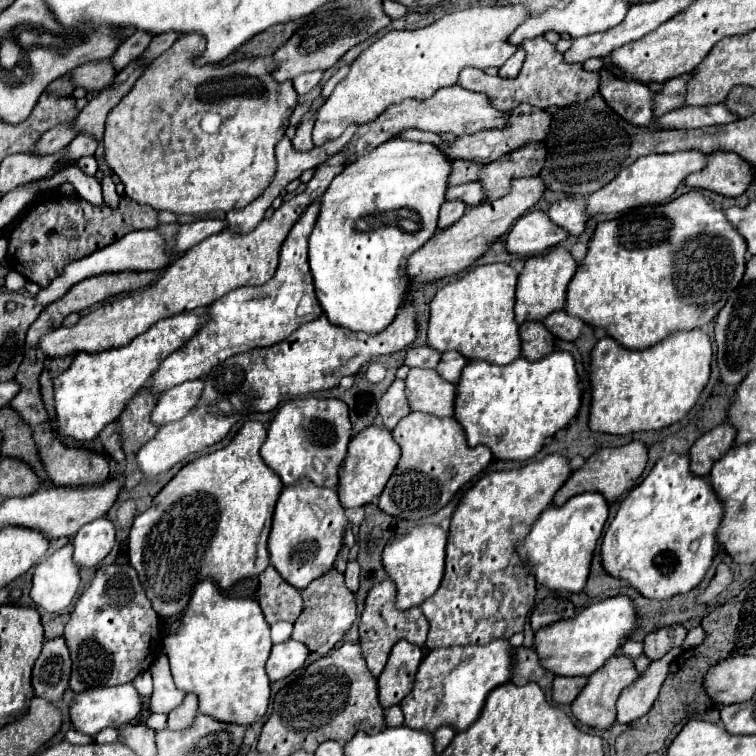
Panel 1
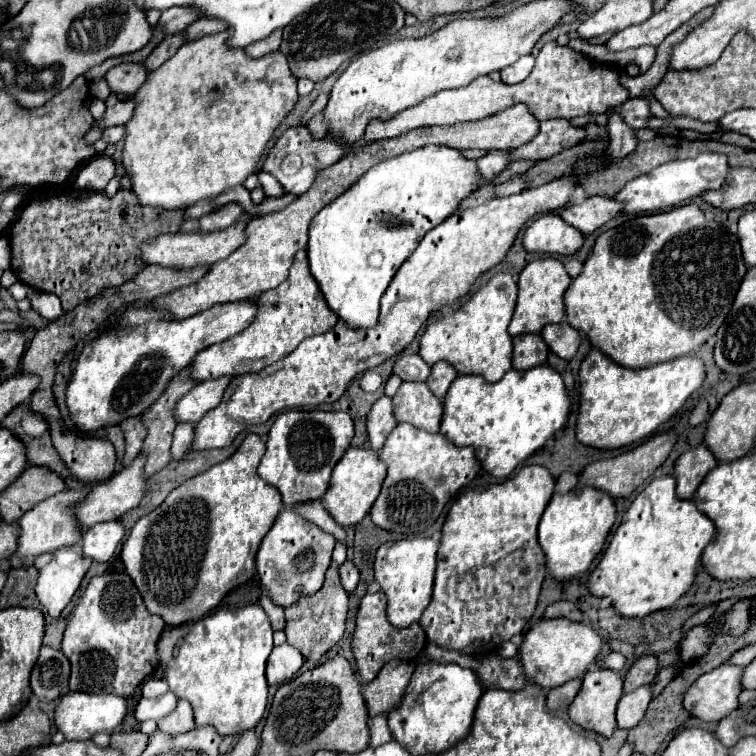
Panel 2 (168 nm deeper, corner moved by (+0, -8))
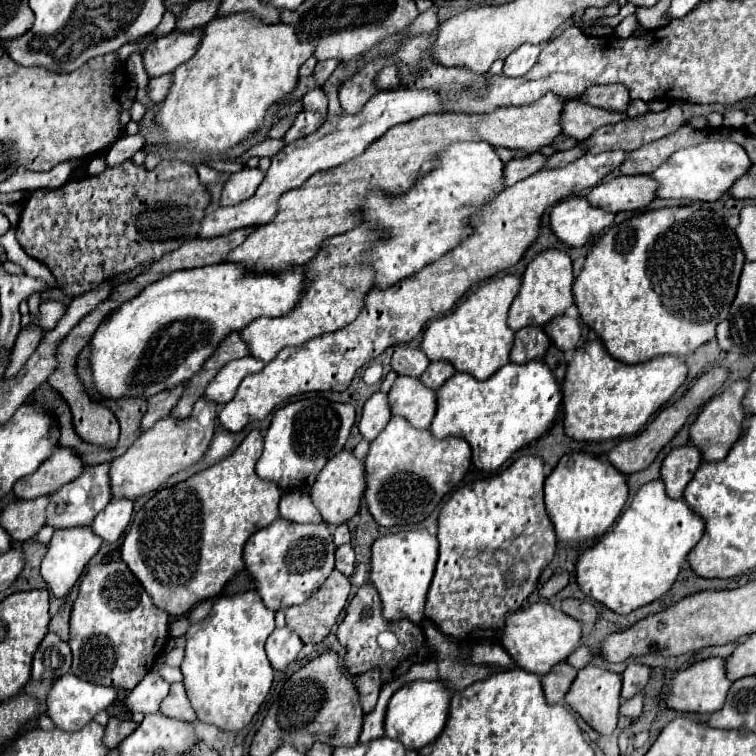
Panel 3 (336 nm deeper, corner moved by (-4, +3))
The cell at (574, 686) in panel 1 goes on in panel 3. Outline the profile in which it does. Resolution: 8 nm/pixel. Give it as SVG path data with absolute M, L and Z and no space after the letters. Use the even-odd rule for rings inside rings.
M560 663L560 665L556 665L556 669L552 669L552 673L542 675L542 687L546 693L546 701L560 703L566 697L576 673L578 673L578 669L574 669L572 665Z

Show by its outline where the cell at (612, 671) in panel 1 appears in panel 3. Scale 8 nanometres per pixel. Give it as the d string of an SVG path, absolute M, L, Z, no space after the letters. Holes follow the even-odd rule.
M586 665L578 671L570 691L566 693L566 703L600 735L612 735L618 721L618 707L620 707L620 675L612 671L604 671L594 665Z

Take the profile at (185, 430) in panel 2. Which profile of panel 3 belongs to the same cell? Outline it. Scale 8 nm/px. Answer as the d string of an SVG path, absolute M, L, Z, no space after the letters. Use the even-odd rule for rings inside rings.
M202 397L194 405L190 417L176 419L168 415L166 419L160 419L152 429L144 431L122 457L112 461L110 483L112 483L114 499L120 497L136 499L140 495L156 491L166 483L168 477L200 461L214 435L216 415L218 415L216 409L218 409L216 401L208 401L208 397Z

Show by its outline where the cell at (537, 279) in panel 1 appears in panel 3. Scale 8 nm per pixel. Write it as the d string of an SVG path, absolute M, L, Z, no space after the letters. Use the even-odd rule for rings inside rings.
M546 249L538 253L526 267L522 275L522 287L520 293L516 295L514 303L510 305L510 315L508 315L508 327L518 331L528 325L546 325L552 317L562 315L572 303L572 259L568 253L560 249Z

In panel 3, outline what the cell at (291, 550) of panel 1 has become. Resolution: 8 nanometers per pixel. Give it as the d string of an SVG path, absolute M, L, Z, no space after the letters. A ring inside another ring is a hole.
M276 519L272 525L256 531L246 541L244 563L264 605L272 611L278 611L282 607L304 603L322 587L326 577L334 571L334 553L336 545L326 523L298 525Z

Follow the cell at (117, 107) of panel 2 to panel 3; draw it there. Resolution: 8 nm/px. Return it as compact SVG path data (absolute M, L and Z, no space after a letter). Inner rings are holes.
M166 73L162 77L156 77L148 83L148 95L154 103L160 103L166 95L168 95L168 89L172 85L172 73Z

